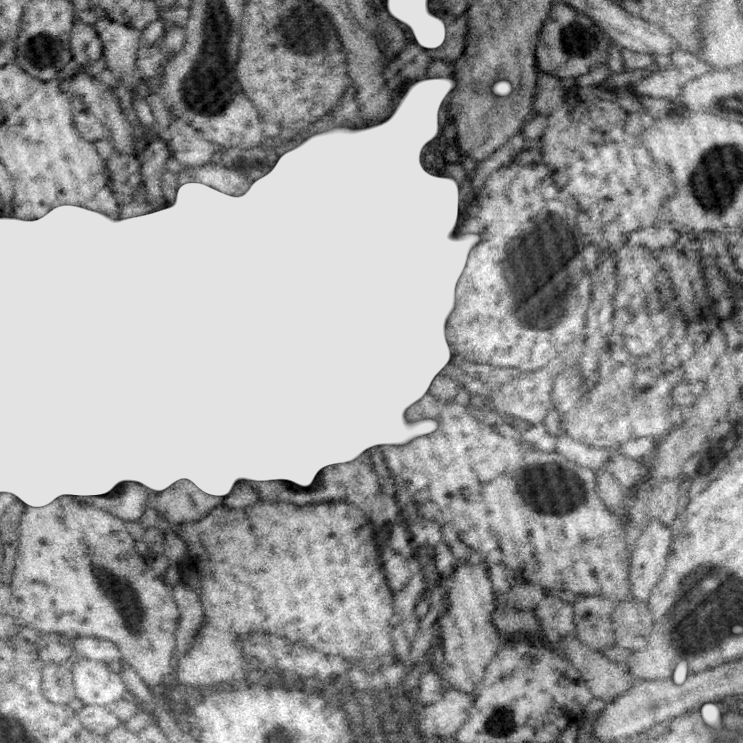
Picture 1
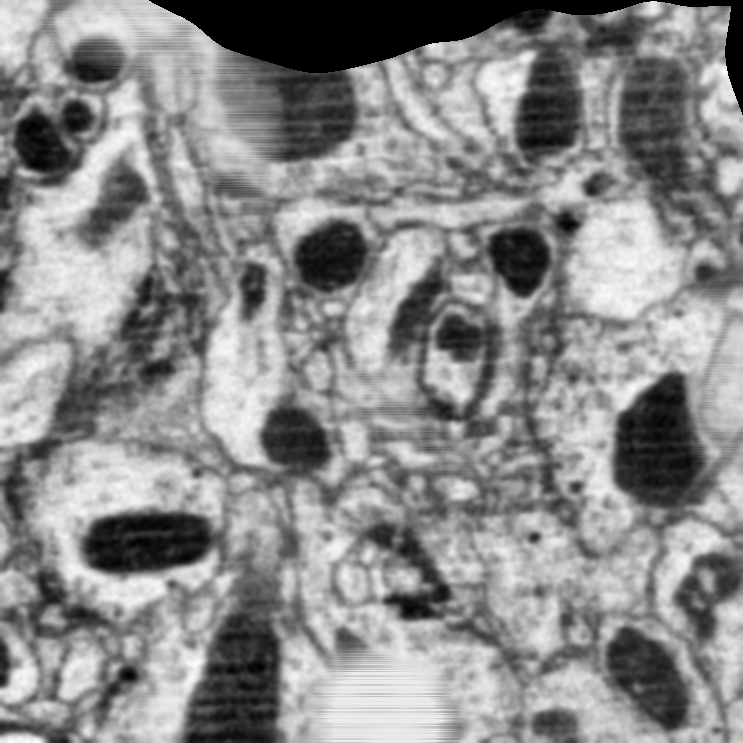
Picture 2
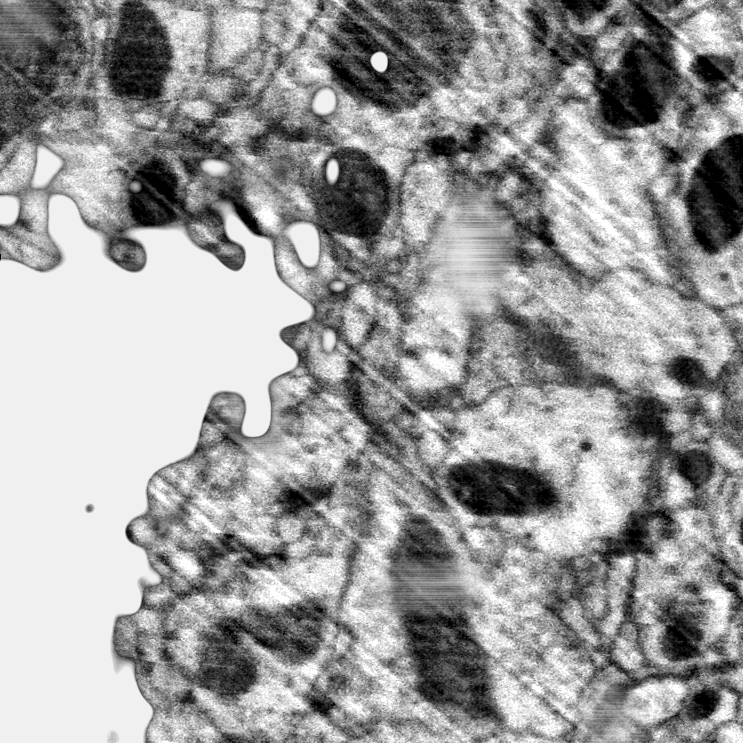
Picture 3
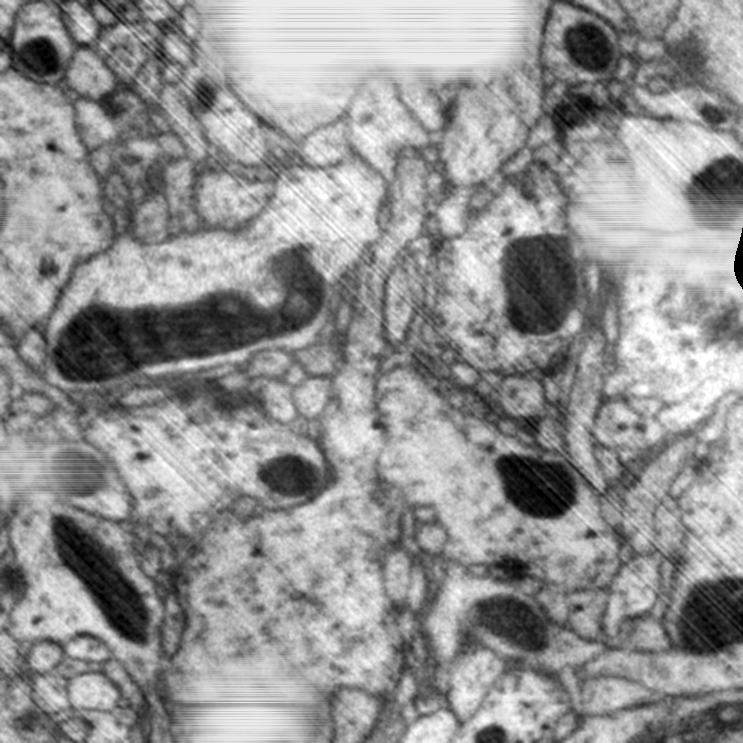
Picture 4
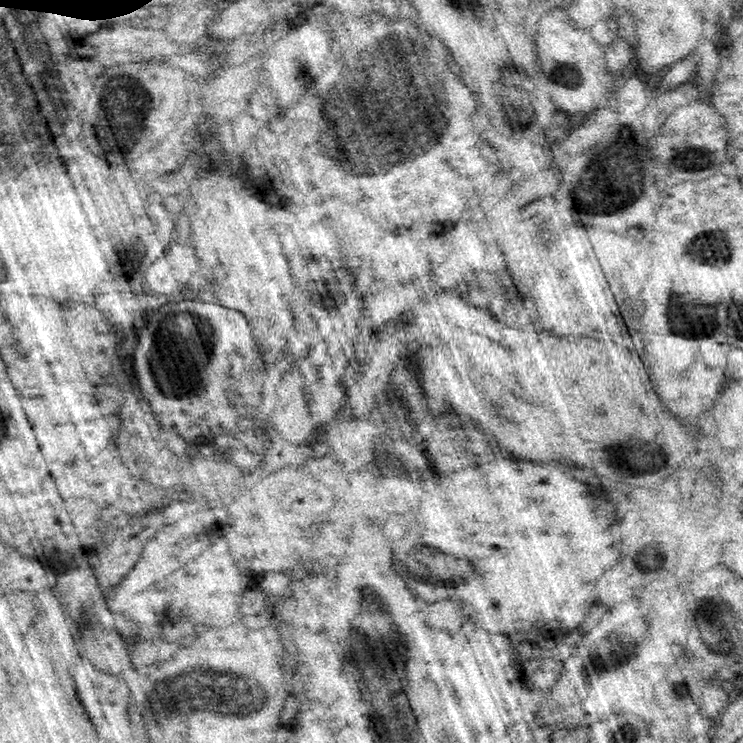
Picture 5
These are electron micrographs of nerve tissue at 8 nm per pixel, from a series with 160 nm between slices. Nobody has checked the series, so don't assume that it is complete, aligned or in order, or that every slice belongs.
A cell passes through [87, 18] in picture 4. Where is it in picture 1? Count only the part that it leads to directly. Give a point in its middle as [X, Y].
[87, 46]

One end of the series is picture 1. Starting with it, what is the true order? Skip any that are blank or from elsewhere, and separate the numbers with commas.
1, 4, 5, 3, 2

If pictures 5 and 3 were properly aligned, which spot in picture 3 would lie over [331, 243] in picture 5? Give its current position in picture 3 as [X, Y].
[357, 170]

